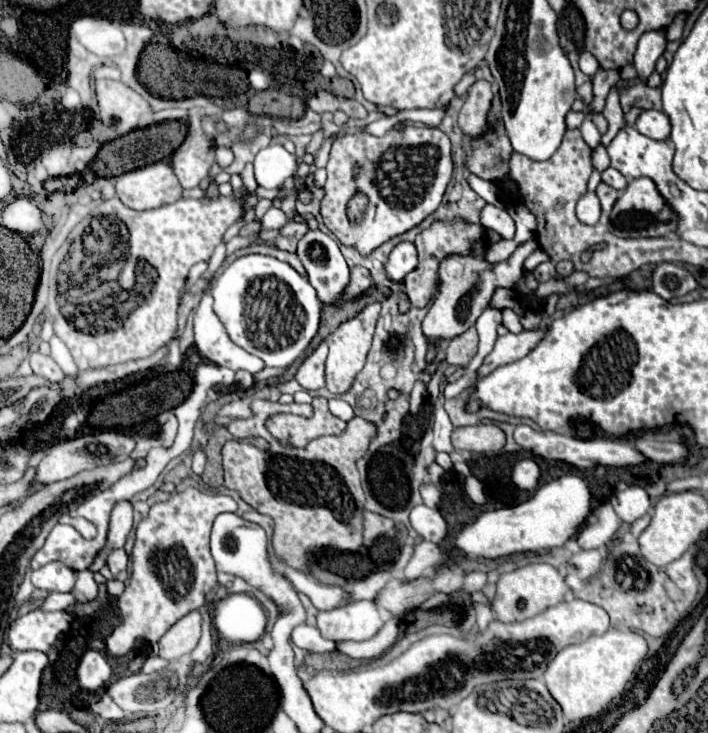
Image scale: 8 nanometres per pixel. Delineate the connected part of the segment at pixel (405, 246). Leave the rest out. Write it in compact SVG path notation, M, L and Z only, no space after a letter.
M398 242L394 250L388 254L388 262L384 264L386 278L392 282L402 282L408 272L418 266L418 252L414 242Z

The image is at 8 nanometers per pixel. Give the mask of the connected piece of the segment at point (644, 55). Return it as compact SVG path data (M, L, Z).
M666 28L660 30L650 30L640 36L636 54L634 54L634 66L638 70L638 76L646 82L646 78L654 72L654 64L658 56L662 56L666 46Z

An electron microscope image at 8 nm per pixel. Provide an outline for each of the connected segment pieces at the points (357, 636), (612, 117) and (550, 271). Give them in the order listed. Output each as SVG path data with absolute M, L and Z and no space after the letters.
M358 600L338 610L320 612L316 622L322 636L334 642L368 640L384 626L384 618L372 600Z
M618 86L610 88L608 98L606 98L606 106L604 106L602 114L604 114L604 118L610 124L608 132L602 136L602 144L606 146L612 140L612 134L616 134L616 126L620 126L620 122L624 122L624 112L622 112L620 102L618 102Z
M540 264L534 272L532 272L540 282L546 282L550 278L556 276L556 270L554 270L554 264Z

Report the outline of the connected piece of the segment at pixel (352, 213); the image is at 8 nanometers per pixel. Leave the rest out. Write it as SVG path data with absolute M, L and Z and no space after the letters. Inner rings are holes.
M356 192L356 194L350 198L348 208L346 208L348 218L350 218L352 222L360 222L362 216L364 216L364 212L366 212L366 206L368 206L368 198L366 198L364 194Z

